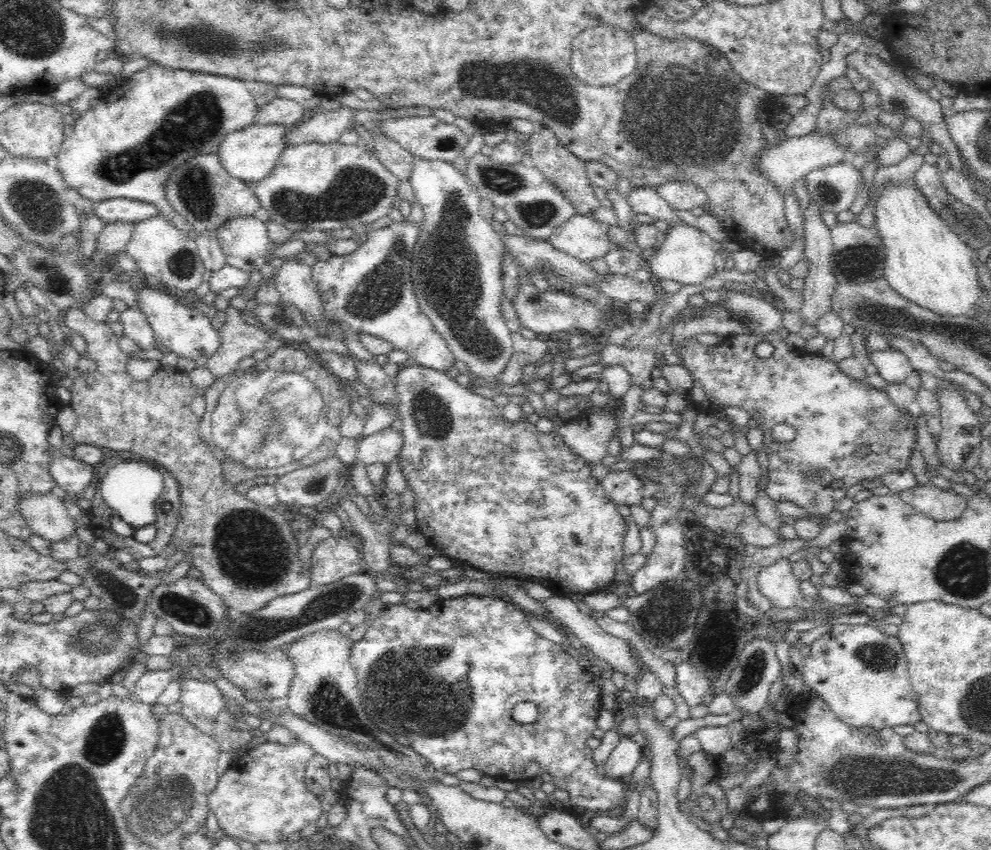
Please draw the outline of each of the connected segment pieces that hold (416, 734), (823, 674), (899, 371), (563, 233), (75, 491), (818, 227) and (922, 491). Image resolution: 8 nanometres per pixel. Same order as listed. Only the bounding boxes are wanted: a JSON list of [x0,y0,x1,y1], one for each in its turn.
[[350,594,626,810],[802,624,921,731],[866,348,914,384],[548,214,611,265],[50,454,97,495],[799,202,837,326],[896,483,967,521]]

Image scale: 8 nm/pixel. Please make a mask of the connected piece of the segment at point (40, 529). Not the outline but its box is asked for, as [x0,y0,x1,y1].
[18,493,78,543]

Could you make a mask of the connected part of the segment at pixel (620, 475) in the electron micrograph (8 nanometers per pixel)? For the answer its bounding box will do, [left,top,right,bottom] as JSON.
[601,470,647,506]

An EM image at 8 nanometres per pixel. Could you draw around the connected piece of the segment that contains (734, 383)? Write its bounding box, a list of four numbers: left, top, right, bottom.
[678,332,917,518]

